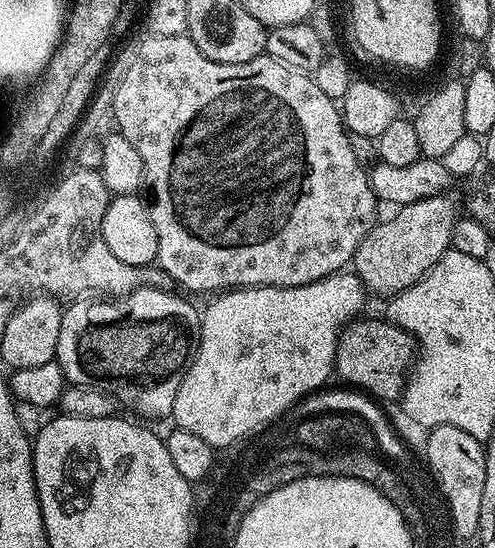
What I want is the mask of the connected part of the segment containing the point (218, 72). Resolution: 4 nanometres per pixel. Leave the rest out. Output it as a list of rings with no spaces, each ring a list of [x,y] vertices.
[[[188,34],[177,37],[155,35],[155,42],[147,43],[142,55],[139,55],[138,63],[130,69],[130,74],[117,87],[116,99],[112,103],[114,126],[118,134],[124,135],[133,149],[141,153],[143,182],[145,191],[151,194],[149,210],[159,242],[157,263],[172,284],[180,283],[189,291],[215,291],[211,293],[241,287],[300,287],[342,272],[346,268],[343,266],[346,263],[348,266],[354,260],[359,242],[377,222],[377,200],[368,172],[365,167],[363,171],[355,156],[352,136],[343,122],[336,100],[325,97],[308,72],[285,65],[285,61],[277,61],[277,57],[266,53],[244,63],[209,61],[209,57],[197,49]]]

